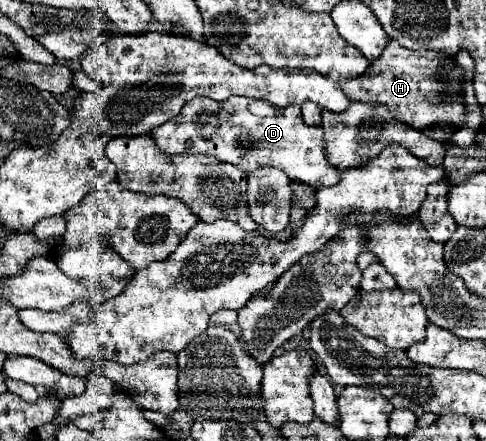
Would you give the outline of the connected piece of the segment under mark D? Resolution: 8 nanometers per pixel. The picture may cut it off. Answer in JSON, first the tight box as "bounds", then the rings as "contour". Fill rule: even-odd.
{"bounds":[154,97,340,187],"contour":[[[232,97],[226,101],[192,99],[188,101],[176,119],[156,127],[154,143],[162,153],[208,153],[224,163],[232,163],[250,173],[258,167],[276,167],[290,175],[294,181],[308,185],[328,187],[338,183],[340,169],[332,167],[324,155],[322,127],[308,127],[302,123],[302,115],[296,115],[296,105],[286,109],[272,109],[270,103]]]}

